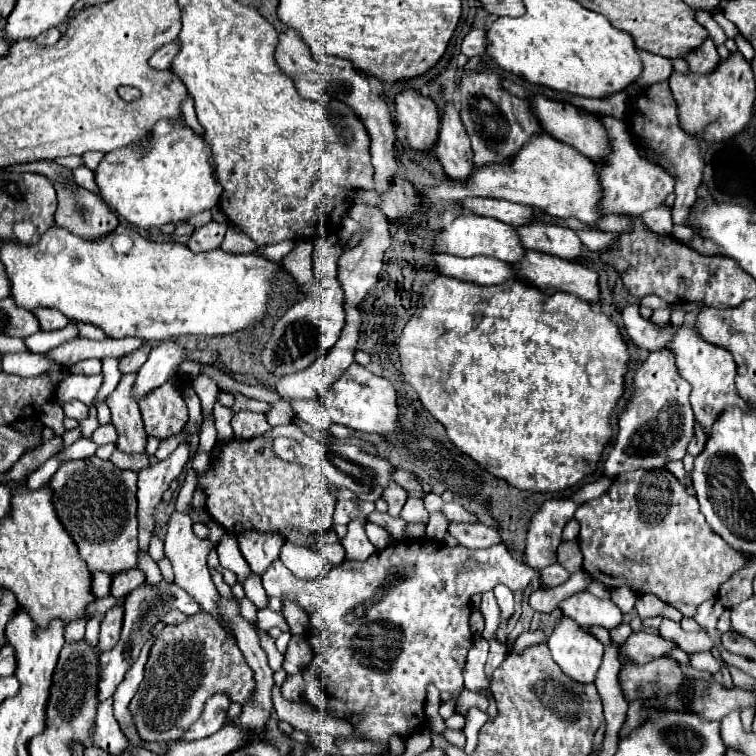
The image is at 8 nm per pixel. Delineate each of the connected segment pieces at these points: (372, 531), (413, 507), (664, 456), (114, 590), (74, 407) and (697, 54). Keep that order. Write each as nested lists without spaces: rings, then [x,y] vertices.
[[[367,522],[365,530],[367,530],[367,536],[369,536],[369,540],[373,542],[373,546],[377,550],[383,550],[387,546],[387,542],[391,542],[391,534],[387,530],[383,530],[381,526],[375,526],[375,524]]]
[[[407,498],[403,510],[401,510],[401,518],[405,522],[427,522],[427,512],[423,508],[423,502],[419,498]]]
[[[661,348],[649,354],[635,374],[635,396],[619,416],[619,434],[605,462],[605,472],[619,476],[639,468],[661,468],[671,460],[681,460],[693,438],[693,410],[689,404],[691,384],[681,378],[675,358]]]
[[[133,568],[129,572],[121,572],[113,578],[113,584],[111,584],[111,594],[117,596],[117,598],[123,598],[127,596],[129,592],[133,592],[135,588],[139,588],[141,584],[145,582],[145,574],[143,570],[139,568]]]
[[[69,400],[69,402],[63,404],[63,412],[65,412],[67,418],[75,418],[77,422],[81,422],[83,418],[87,418],[89,408],[83,402],[79,402],[79,400]]]
[[[707,38],[703,42],[703,46],[697,48],[695,52],[691,52],[685,60],[687,60],[691,72],[701,72],[701,76],[705,76],[705,72],[711,72],[713,68],[717,68],[719,54],[717,54],[717,48],[715,48],[713,40]]]

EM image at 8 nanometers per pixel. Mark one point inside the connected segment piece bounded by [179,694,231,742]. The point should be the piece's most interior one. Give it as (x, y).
(213, 717)

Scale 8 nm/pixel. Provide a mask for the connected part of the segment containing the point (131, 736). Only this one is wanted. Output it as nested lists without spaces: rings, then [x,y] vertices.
[[[149,640],[145,644],[145,648],[141,650],[141,656],[127,670],[125,680],[117,686],[117,690],[113,694],[113,714],[115,714],[115,720],[117,720],[123,736],[129,740],[129,746],[133,746],[133,748],[143,748],[143,740],[137,734],[137,728],[133,724],[133,716],[129,712],[129,702],[135,696],[135,692],[137,692],[141,680],[143,680],[143,668],[145,668],[145,662],[147,662],[151,646],[153,646],[153,640]]]

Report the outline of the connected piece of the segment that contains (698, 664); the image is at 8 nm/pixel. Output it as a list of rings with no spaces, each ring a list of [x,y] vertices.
[[[695,652],[695,654],[689,654],[689,664],[697,670],[707,670],[711,674],[719,672],[721,670],[721,662],[711,654],[711,652]]]

